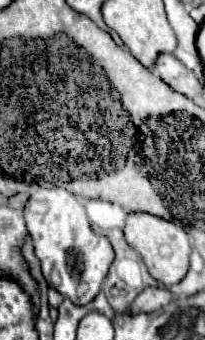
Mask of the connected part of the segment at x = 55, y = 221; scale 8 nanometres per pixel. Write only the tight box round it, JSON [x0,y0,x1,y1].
[25,188,115,306]

